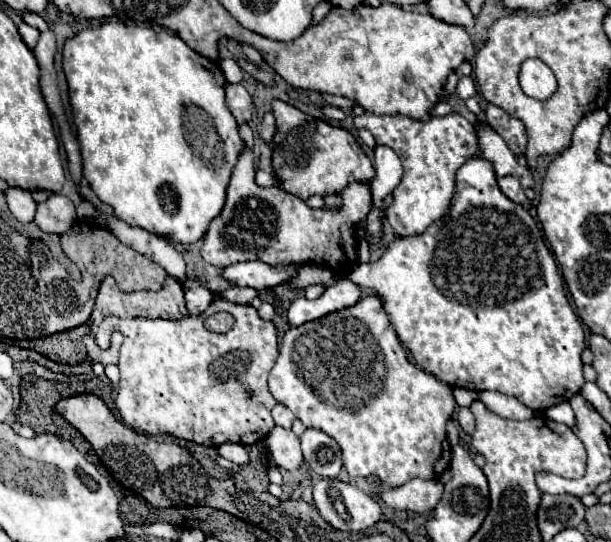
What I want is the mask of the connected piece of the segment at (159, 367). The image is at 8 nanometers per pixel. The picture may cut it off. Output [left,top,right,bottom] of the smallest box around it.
[95,300,279,446]

